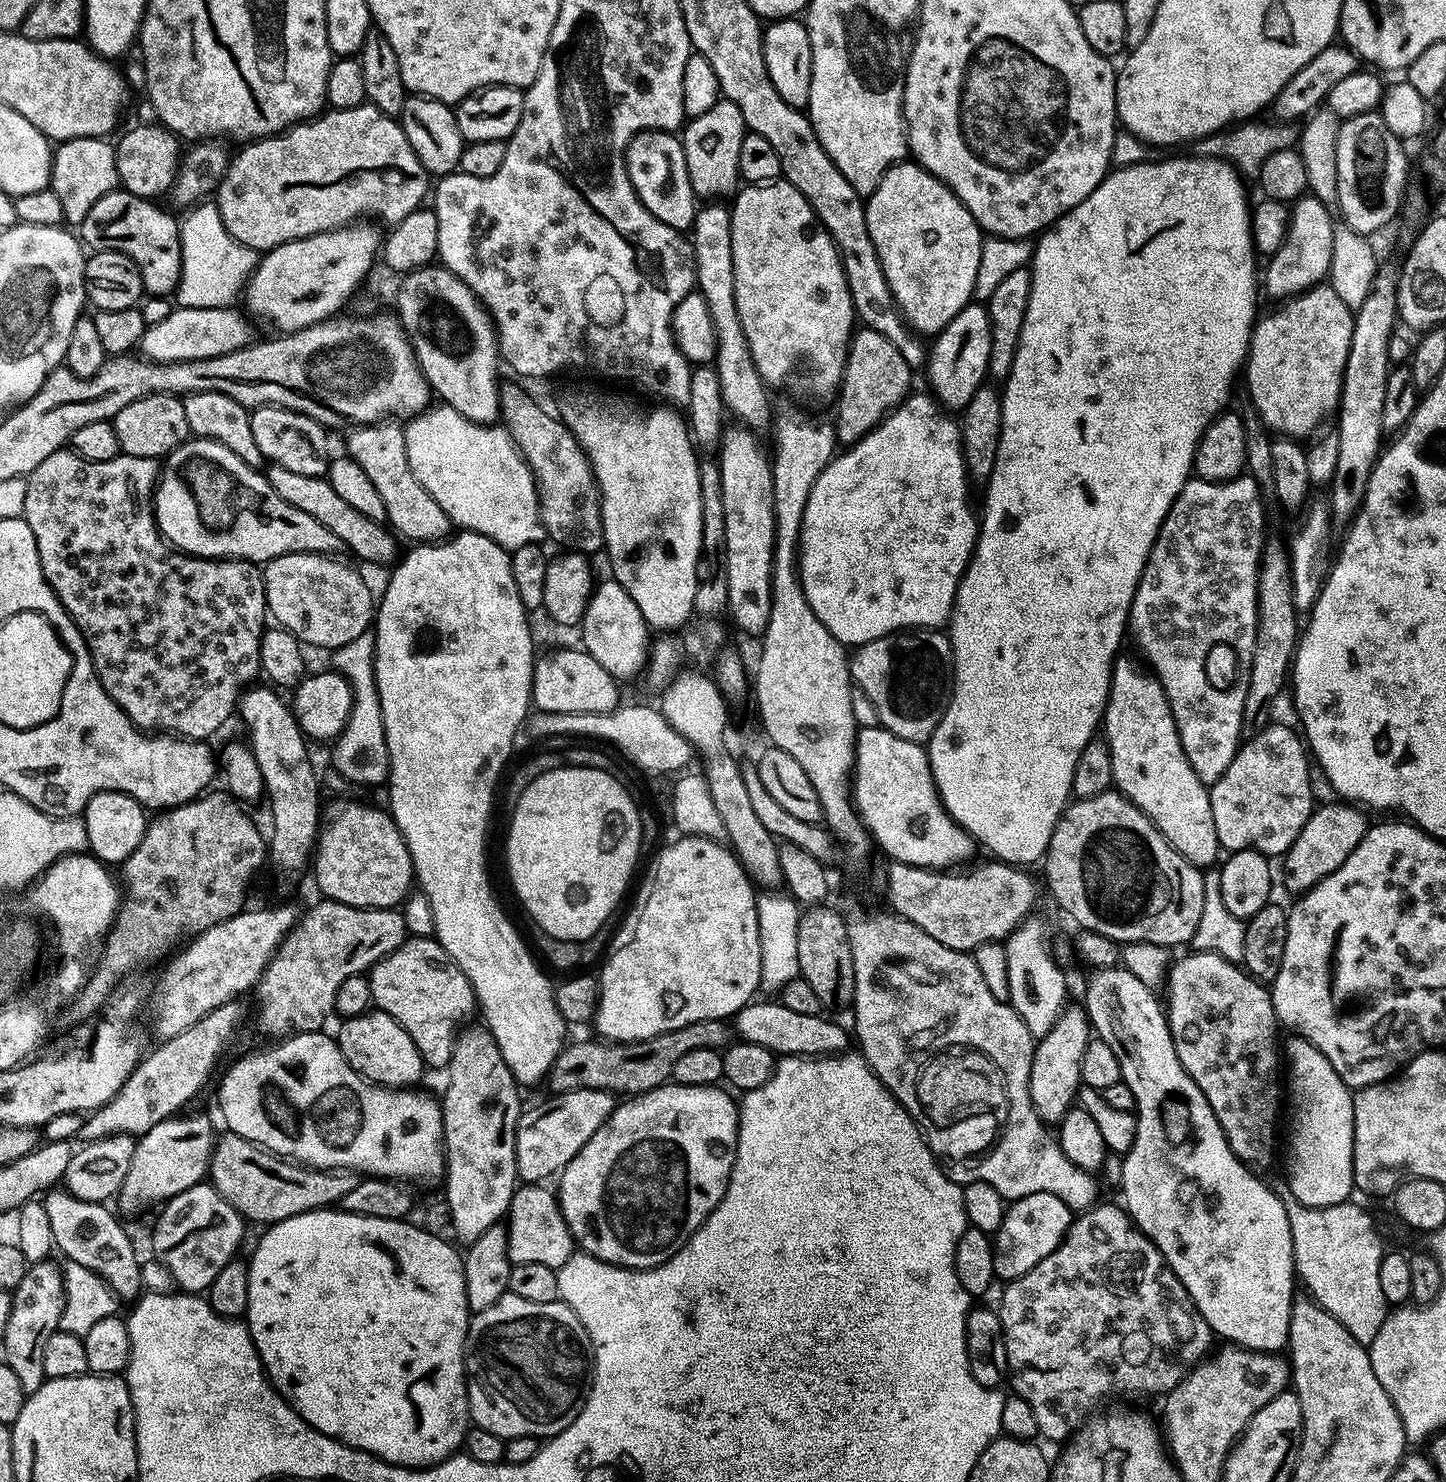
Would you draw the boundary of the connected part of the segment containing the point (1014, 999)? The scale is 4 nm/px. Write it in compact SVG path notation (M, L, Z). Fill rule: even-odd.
M1038 916L1029 917L1003 943L1006 954L1008 997L1033 1037L1045 1036L1066 1006L1066 978L1052 954L1052 928Z

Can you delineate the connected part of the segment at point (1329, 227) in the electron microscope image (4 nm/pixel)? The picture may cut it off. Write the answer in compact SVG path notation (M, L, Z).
M1311 194L1301 196L1291 205L1286 238L1282 246L1278 246L1278 250L1267 257L1268 269L1262 272L1263 291L1265 288L1276 302L1300 296L1316 285L1325 283L1334 254L1334 234L1337 230L1328 212L1331 212L1329 205Z

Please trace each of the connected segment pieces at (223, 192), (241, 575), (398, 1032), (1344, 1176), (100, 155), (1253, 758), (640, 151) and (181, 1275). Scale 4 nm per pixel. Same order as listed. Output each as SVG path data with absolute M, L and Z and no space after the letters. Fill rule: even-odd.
M367 102L356 108L325 111L313 119L293 124L278 136L265 136L241 148L244 149L237 156L235 153L231 157L220 187L214 193L214 203L229 234L258 254L291 240L342 228L364 217L385 220L388 226L397 224L406 214L421 207L425 203L424 195L430 192L430 174L418 162L418 154L414 154L403 128L393 117Z
M65 446L59 448L54 454L50 454L50 458L46 458L38 465L35 470L26 477L28 485L26 486L26 506L24 507L24 519L30 526L30 530L34 534L34 542L38 546L38 558L40 565L44 571L44 577L48 579L49 586L54 590L54 594L60 599L61 606L68 611L69 618L78 626L78 630L82 634L82 638L88 647L88 653L92 656L92 665L96 671L96 677L99 678L100 684L106 690L106 694L110 694L110 698L114 698L114 702L124 711L129 718L133 720L136 727L149 734L171 734L181 737L185 740L194 740L197 742L207 741L207 736L212 736L228 719L233 719L234 713L238 708L240 693L245 691L253 683L252 680L257 675L261 675L260 666L260 640L264 637L266 631L266 617L268 616L268 603L266 602L266 594L264 593L264 574L261 565L252 564L249 560L203 560L200 556L185 556L183 552L177 552L171 547L167 540L160 534L159 528L156 527L156 518L152 514L152 498L156 481L162 471L161 465L157 461L150 458L134 458L133 456L119 455L110 458L110 462L90 462L86 458L82 458L77 452L73 452L71 447Z
M369 1010L361 1016L349 1016L343 1021L340 1033L335 1033L334 1039L340 1045L340 1053L355 1072L364 1077L370 1084L379 1084L382 1088L408 1090L420 1080L420 1075L426 1072L423 1058L418 1054L418 1046L390 1018L390 1014L379 1010Z
M1292 1038L1288 1045L1283 1045L1283 1055L1288 1055L1288 1072L1292 1077L1288 1080L1288 1098L1286 1100L1292 1103L1292 1121L1288 1124L1288 1170L1284 1172L1287 1178L1288 1188L1296 1200L1308 1205L1311 1208L1325 1208L1326 1206L1338 1205L1345 1203L1351 1196L1351 1192L1355 1191L1353 1182L1352 1159L1354 1158L1354 1106L1352 1105L1353 1089L1346 1086L1346 1082L1342 1082L1342 1078L1338 1078L1338 1074L1334 1070L1334 1066L1330 1066L1330 1062L1324 1057L1314 1045L1308 1040Z
M83 136L63 141L52 153L50 187L62 202L62 214L69 225L78 226L90 214L90 206L106 194L117 191L120 179L116 165L116 149L107 139Z
M1269 723L1257 736L1247 737L1236 751L1230 766L1226 766L1222 778L1211 785L1208 797L1214 814L1214 830L1221 849L1228 852L1253 848L1269 858L1283 857L1314 810L1312 776L1308 773L1310 753L1305 741L1297 733L1296 737L1286 725L1276 723Z
M645 130L628 143L624 161L630 182L646 210L654 214L666 226L677 230L691 229L698 211L698 197L690 186L690 174L686 170L686 154L679 135L668 130Z
M208 1182L182 1190L182 1194L167 1200L160 1210L156 1229L152 1232L152 1248L159 1267L172 1275L177 1289L188 1294L207 1293L222 1266L237 1259L239 1252L236 1251L244 1240L244 1217Z

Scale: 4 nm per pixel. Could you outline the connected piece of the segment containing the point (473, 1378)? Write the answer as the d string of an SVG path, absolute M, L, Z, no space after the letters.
M506 1291L492 1306L475 1313L468 1326L468 1343L466 1345L466 1379L468 1381L468 1415L471 1423L482 1430L490 1430L490 1434L498 1434L505 1438L513 1436L535 1436L551 1438L557 1436L578 1414L584 1405L586 1389L590 1384L590 1361L592 1358L592 1343L582 1326L582 1322L570 1310L570 1306L555 1300L554 1302L526 1302L526 1298L518 1298L518 1294Z

